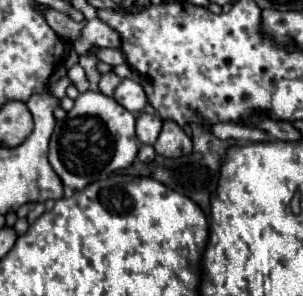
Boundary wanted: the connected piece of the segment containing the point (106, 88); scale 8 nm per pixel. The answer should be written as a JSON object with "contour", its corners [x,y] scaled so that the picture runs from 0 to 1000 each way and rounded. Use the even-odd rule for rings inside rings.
{"contour":[[[350,243],[350,250],[337,250],[337,270],[330,270],[330,311],[343,324],[370,324],[370,311],[383,304],[389,284],[396,284],[396,264],[376,243]]]}

